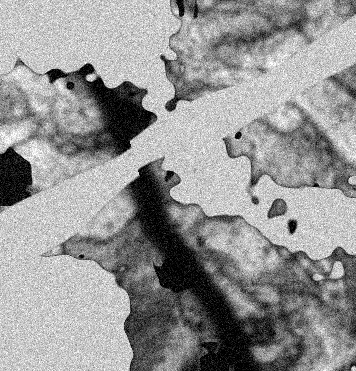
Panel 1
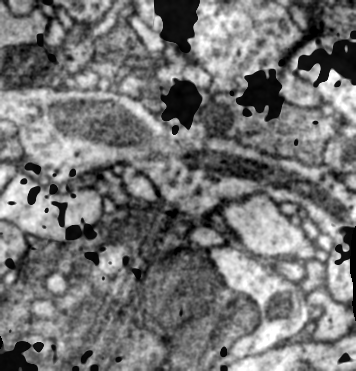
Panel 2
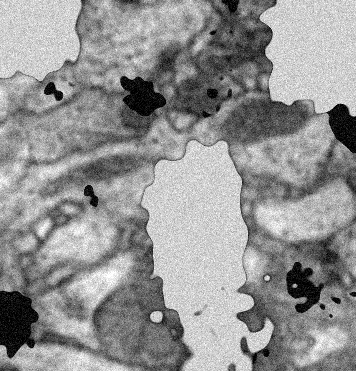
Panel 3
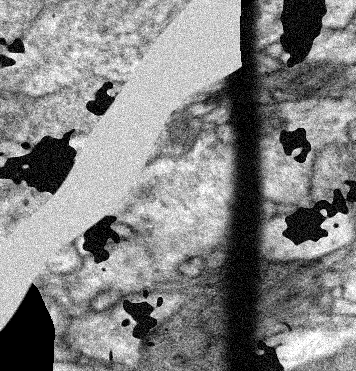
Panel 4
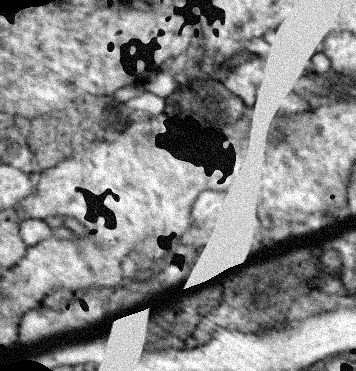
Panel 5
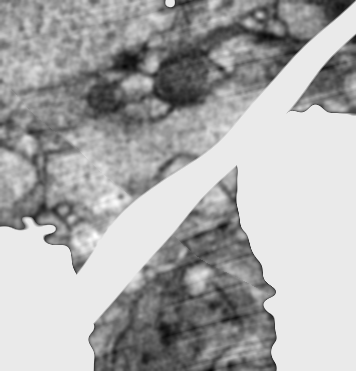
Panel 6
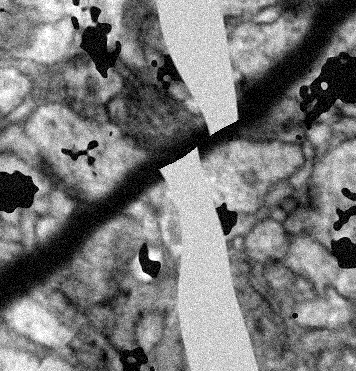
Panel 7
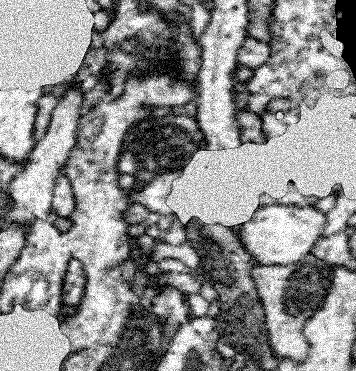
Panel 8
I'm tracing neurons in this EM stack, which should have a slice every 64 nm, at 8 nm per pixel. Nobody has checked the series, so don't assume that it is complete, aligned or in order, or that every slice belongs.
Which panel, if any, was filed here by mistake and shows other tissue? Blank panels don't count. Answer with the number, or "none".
8

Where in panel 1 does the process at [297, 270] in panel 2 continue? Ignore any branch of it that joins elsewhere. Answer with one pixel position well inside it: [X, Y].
[266, 294]

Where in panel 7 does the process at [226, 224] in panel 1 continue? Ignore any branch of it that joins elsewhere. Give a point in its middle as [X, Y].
[312, 262]

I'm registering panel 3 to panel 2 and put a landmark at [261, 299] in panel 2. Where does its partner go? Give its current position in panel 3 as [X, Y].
[94, 299]

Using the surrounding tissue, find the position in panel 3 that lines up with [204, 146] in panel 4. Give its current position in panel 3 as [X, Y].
[158, 133]

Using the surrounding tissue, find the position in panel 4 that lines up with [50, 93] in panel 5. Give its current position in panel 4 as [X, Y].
[64, 77]

